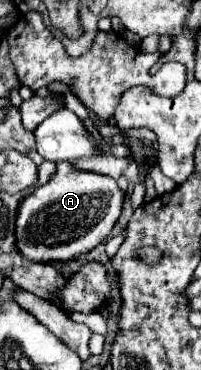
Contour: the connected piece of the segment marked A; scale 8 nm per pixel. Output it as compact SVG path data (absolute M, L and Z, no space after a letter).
M58 163L56 175L44 187L28 195L16 221L18 249L30 261L68 261L92 251L106 241L124 205L124 191L116 179L90 171L76 171L70 163Z

